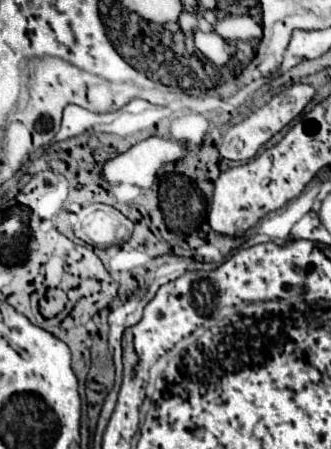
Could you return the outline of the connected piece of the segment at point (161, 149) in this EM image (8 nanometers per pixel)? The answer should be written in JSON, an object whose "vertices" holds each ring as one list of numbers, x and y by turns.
{"vertices":[[148,137,128,151,108,159,102,167,100,177,110,185,132,183,138,187,150,187,156,179,158,169,168,163,184,157,184,147,178,141]]}

